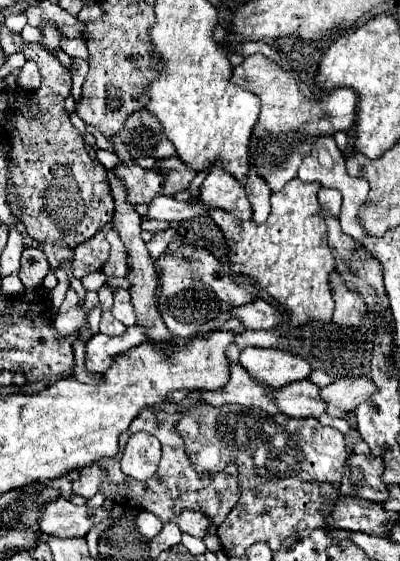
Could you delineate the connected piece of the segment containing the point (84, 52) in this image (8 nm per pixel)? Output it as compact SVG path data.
M63 38L61 40L61 48L73 56L73 58L81 58L85 62L89 62L89 50L87 50L87 44L83 40L69 40L69 38Z

